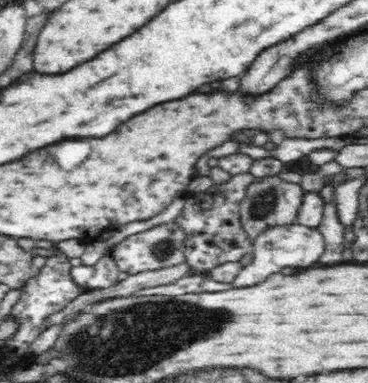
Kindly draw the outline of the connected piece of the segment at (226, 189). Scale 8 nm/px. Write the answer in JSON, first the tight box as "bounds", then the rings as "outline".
{"bounds":[174,173,256,274],"outline":[[[251,173],[238,174],[238,176],[231,176],[226,183],[209,188],[207,191],[186,195],[184,208],[174,221],[189,234],[188,240],[186,240],[186,261],[192,265],[194,273],[205,274],[226,262],[239,261],[246,253],[252,252],[252,241],[242,229],[239,220],[241,217],[240,204],[246,199],[248,185],[255,180],[256,178]]]}

